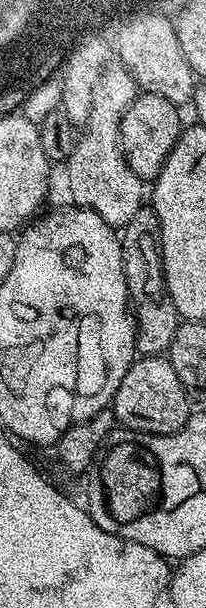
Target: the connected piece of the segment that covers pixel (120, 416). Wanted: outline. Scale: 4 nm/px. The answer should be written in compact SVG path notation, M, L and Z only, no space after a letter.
M143 355L132 363L115 394L111 409L117 423L145 434L172 434L185 426L190 396L182 388L173 365L163 355Z

